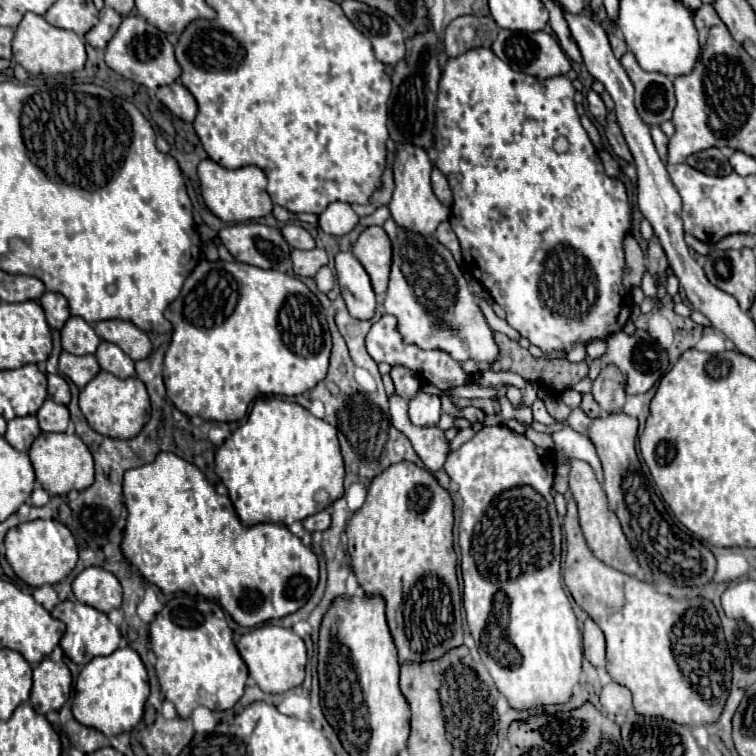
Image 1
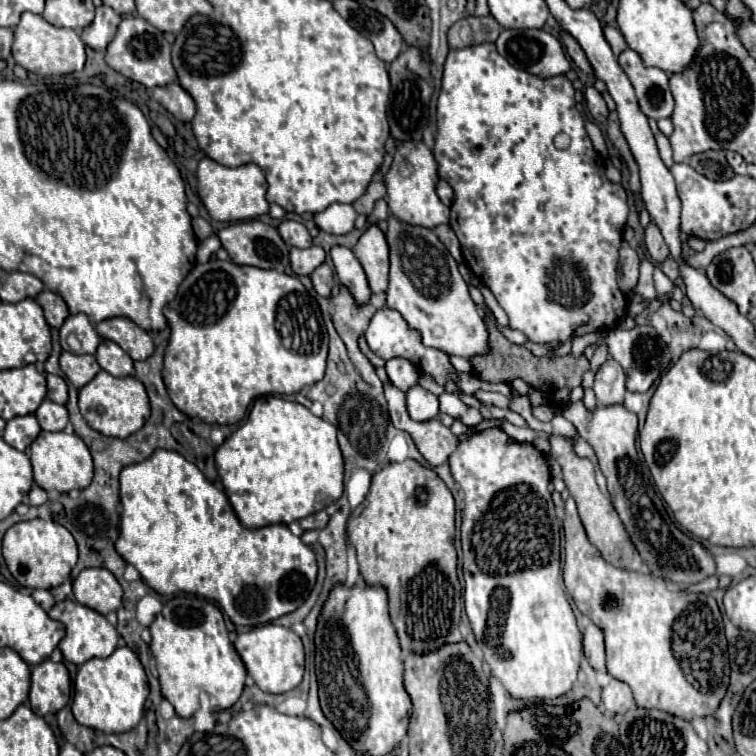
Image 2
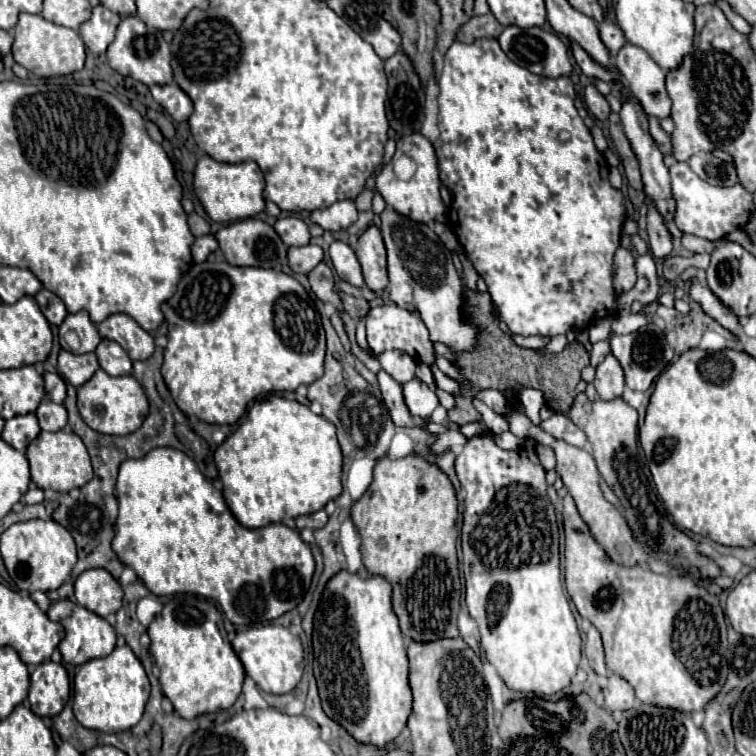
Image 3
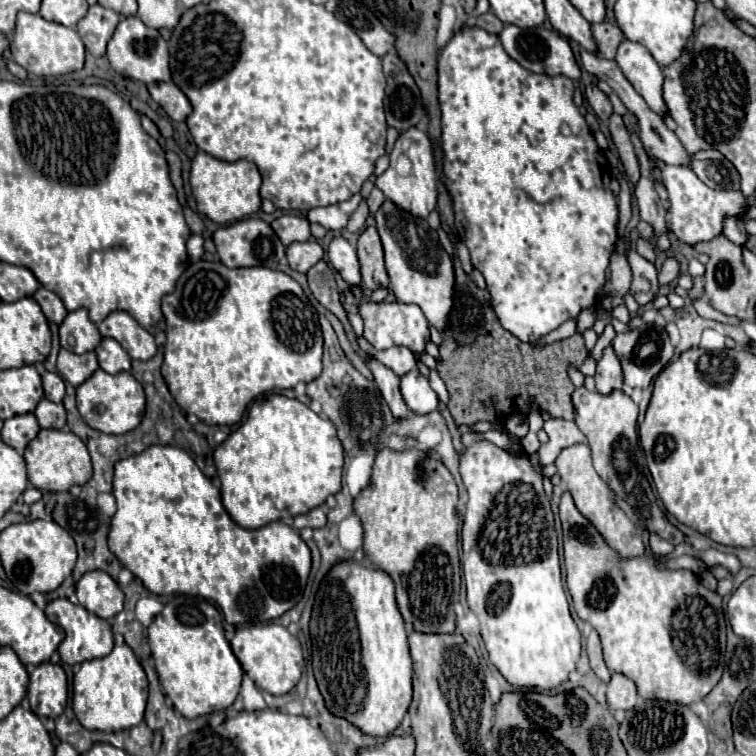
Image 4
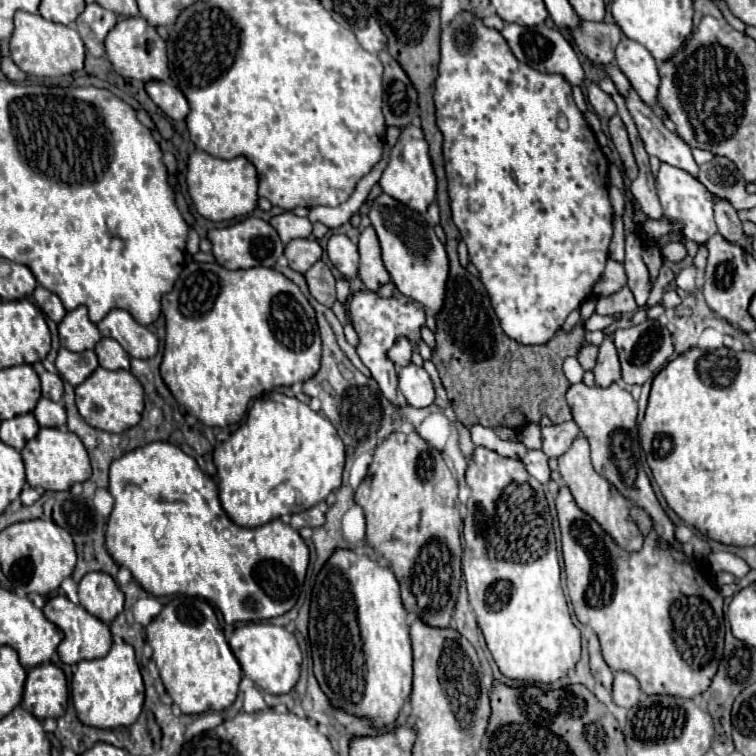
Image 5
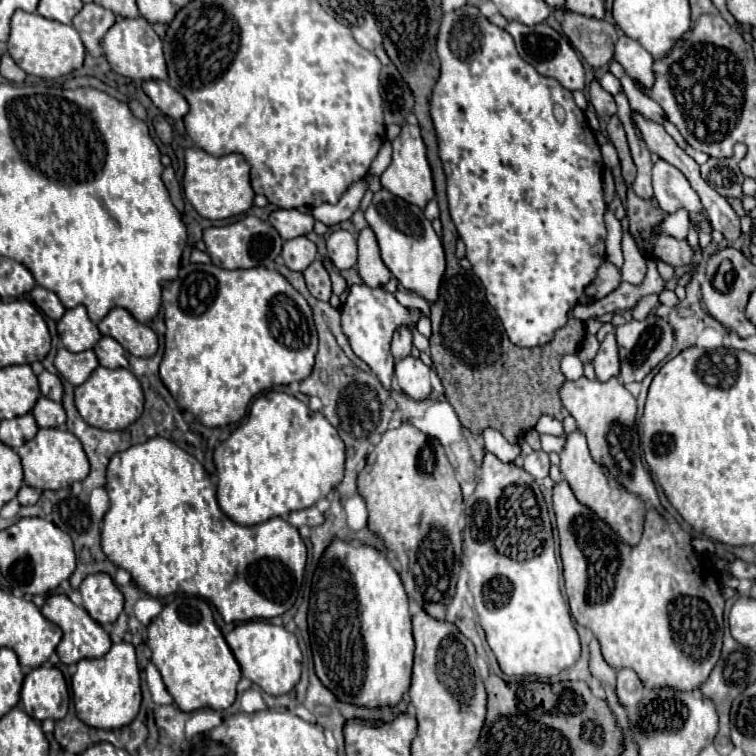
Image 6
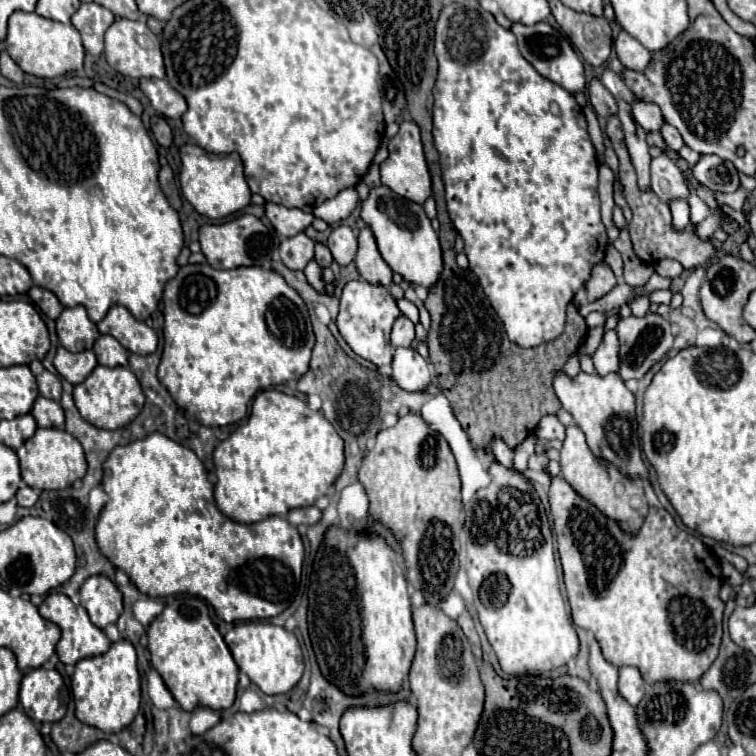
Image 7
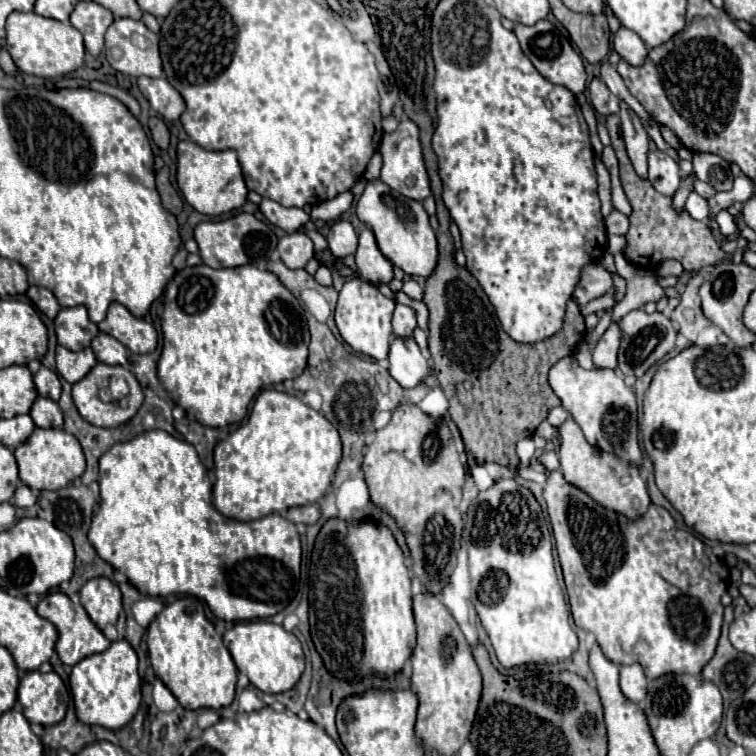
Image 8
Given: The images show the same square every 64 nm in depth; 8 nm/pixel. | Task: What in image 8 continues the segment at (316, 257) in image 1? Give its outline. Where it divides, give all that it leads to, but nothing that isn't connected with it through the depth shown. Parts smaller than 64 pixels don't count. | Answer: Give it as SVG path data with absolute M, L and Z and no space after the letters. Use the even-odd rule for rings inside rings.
M294 232L280 238L278 252L288 268L304 268L306 262L314 258L314 244L304 232Z

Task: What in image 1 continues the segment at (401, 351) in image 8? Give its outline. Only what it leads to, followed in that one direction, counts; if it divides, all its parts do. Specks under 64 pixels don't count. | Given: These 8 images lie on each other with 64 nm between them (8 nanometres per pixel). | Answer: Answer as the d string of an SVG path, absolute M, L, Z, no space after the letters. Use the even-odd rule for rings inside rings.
M418 392L410 400L410 420L418 428L432 428L438 426L440 420L440 398Z

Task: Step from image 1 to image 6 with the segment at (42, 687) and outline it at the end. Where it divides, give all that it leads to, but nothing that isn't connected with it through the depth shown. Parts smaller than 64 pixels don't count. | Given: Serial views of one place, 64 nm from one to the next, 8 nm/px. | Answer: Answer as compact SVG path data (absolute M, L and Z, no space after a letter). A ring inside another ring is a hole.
M40 666L26 674L20 700L24 710L36 720L60 720L68 712L68 686L54 666Z

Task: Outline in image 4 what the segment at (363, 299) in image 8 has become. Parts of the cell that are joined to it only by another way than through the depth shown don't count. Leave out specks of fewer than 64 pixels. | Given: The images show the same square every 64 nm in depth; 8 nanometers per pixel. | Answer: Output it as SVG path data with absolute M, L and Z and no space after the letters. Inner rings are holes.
M364 302L360 306L360 316L364 320L364 338L376 348L392 348L392 346L406 346L416 356L420 356L426 350L426 344L430 342L430 330L428 322L422 314L422 310L414 304L400 304L400 302ZM370 360L370 362L368 362L368 368L372 370L374 380L376 380L376 384L378 384L378 390L380 390L380 394L382 394L382 398L386 400L386 404L390 406L394 418L398 418L398 420L408 418L408 416L410 416L410 410L408 410L408 406L406 406L404 400L402 400L400 384L398 384L396 374L394 374L392 370L384 368L384 366L382 366L380 362L376 362L376 360Z

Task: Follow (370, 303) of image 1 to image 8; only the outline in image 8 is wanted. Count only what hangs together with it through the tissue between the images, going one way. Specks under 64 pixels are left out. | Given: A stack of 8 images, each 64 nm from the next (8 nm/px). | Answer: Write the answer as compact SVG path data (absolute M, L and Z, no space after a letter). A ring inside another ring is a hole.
M344 220L334 222L332 228L330 228L330 232L328 232L328 236L326 236L326 240L328 240L330 252L336 258L344 260L346 256L350 256L350 254L356 252L358 236L356 236L356 232L354 232L354 228L352 228L350 222L344 222Z

